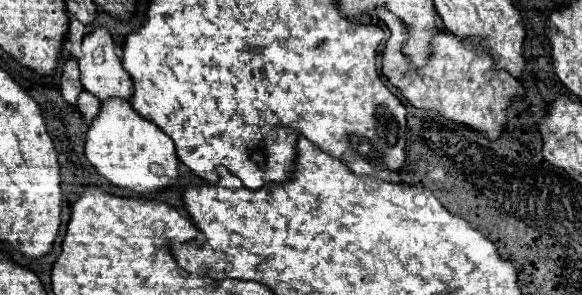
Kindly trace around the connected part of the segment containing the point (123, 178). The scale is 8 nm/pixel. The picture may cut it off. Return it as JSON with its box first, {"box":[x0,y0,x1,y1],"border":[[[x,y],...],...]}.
{"box":[86,98,178,196],"border":[[[108,98],[106,102],[100,102],[100,112],[86,132],[86,158],[110,184],[130,188],[142,196],[172,186],[178,178],[174,142],[158,130],[154,122],[142,118],[124,98]]]}

